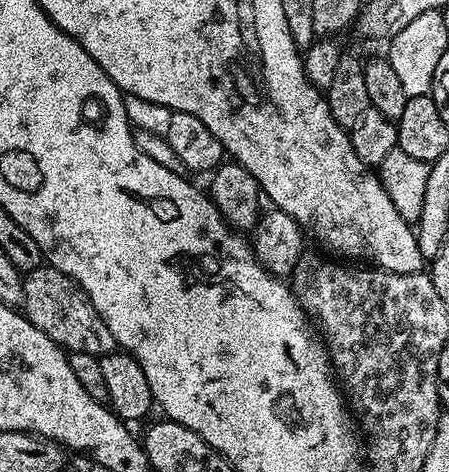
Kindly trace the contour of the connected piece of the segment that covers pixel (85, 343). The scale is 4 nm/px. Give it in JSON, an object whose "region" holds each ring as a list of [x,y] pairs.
{"region":[[[44,264],[35,270],[26,271],[22,277],[22,313],[27,315],[33,325],[41,328],[41,332],[45,332],[49,340],[53,340],[71,354],[89,352],[99,356],[110,354],[116,349],[113,332],[109,332],[83,289],[72,278],[65,276],[65,272],[61,272],[56,266]]]}

